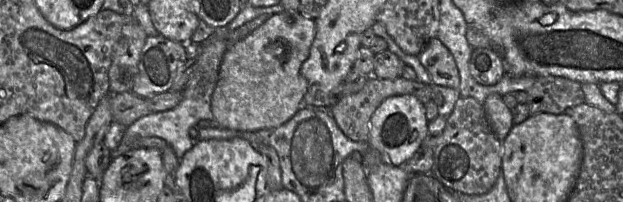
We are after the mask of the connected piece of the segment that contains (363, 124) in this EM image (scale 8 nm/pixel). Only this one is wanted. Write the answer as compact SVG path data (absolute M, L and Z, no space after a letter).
M366 78L364 87L358 92L348 94L328 109L343 133L354 142L369 142L370 120L381 103L391 96L414 95L421 103L426 104L432 98L429 84L404 78L379 79Z

